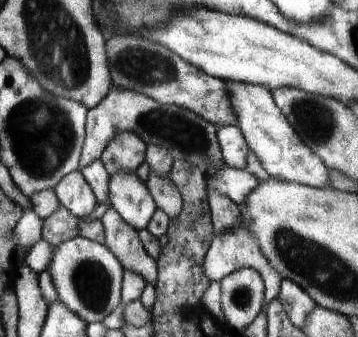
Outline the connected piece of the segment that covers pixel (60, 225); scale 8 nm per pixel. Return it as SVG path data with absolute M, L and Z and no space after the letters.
M58 205L56 212L44 220L43 239L56 246L75 239L80 232L80 218L67 208Z

